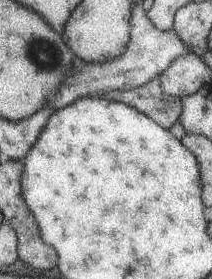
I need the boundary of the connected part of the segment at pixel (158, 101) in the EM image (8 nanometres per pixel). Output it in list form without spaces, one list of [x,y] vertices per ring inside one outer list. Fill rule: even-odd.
[[[158,76],[143,86],[127,91],[105,92],[95,97],[135,107],[165,129],[177,121],[180,114],[180,100],[160,92]]]

